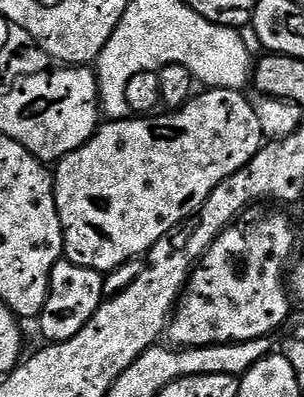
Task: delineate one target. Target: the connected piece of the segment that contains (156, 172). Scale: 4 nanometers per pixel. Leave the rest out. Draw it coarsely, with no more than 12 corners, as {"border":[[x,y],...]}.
{"border":[[207,89],[100,124],[53,176],[66,260],[150,254],[265,144]]}

